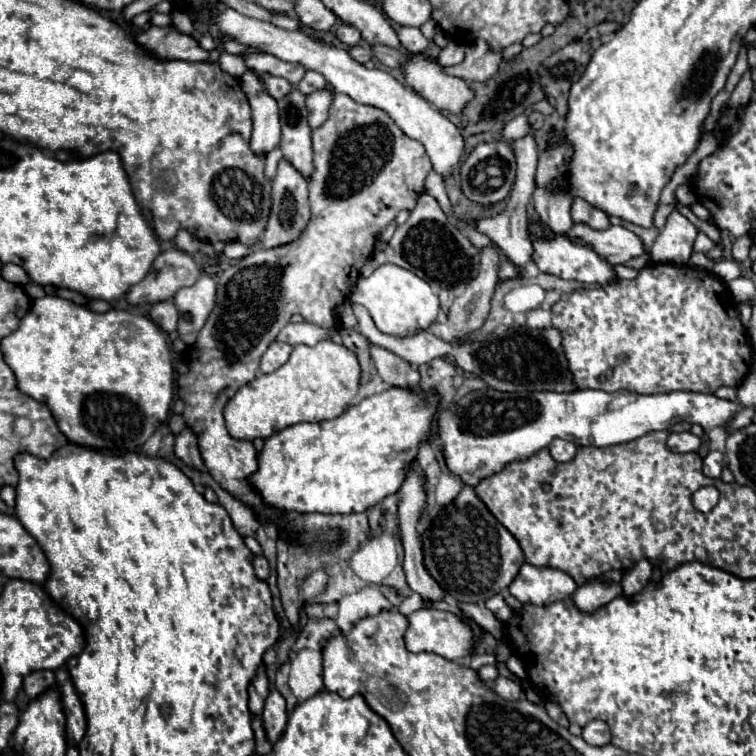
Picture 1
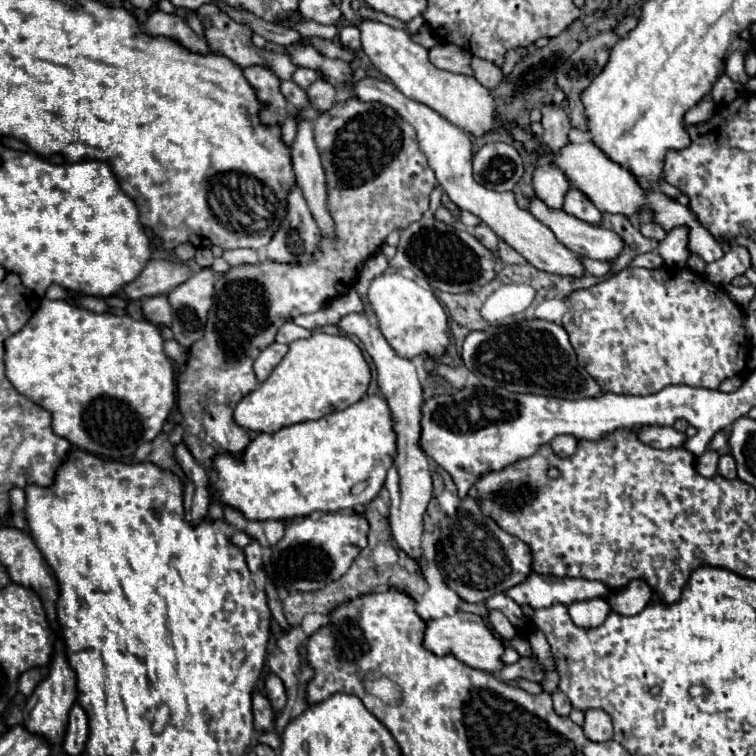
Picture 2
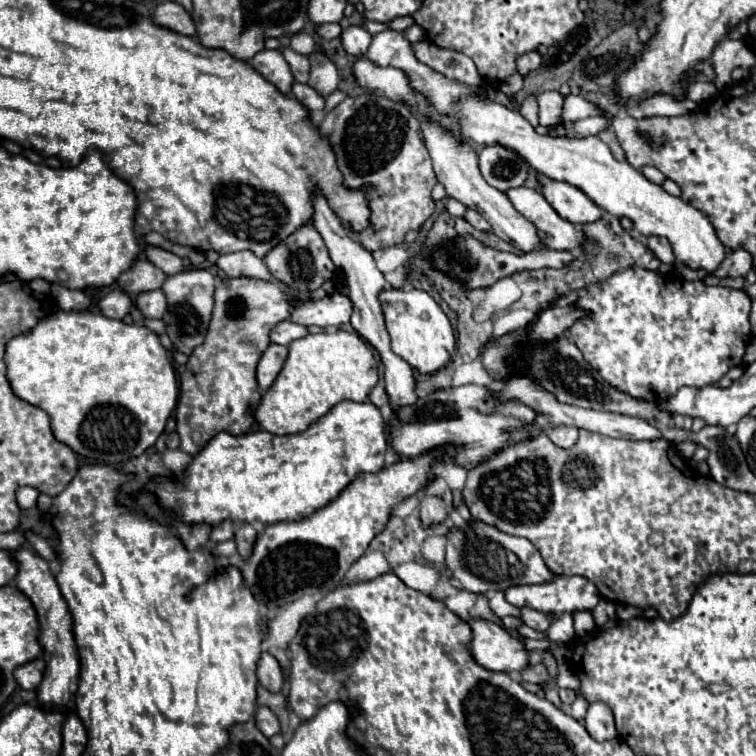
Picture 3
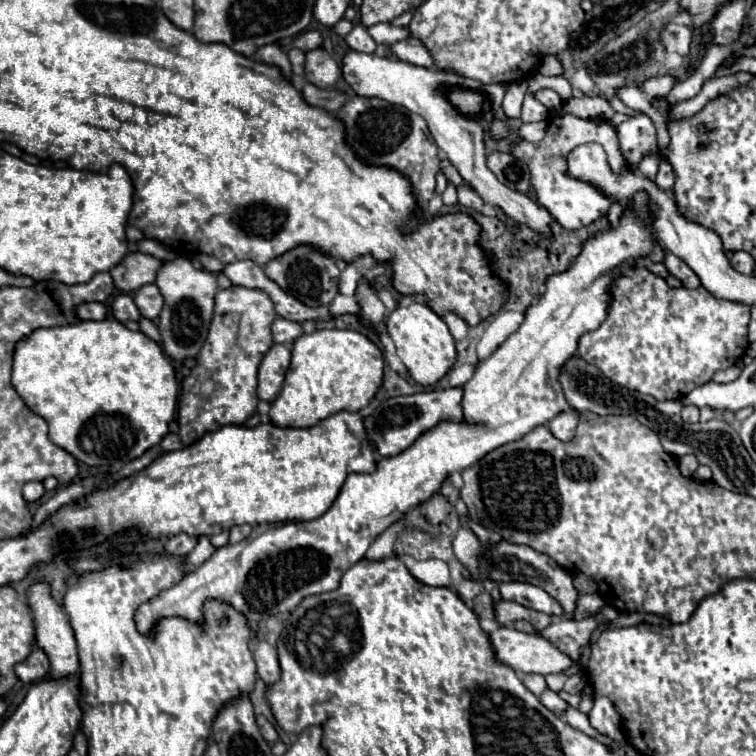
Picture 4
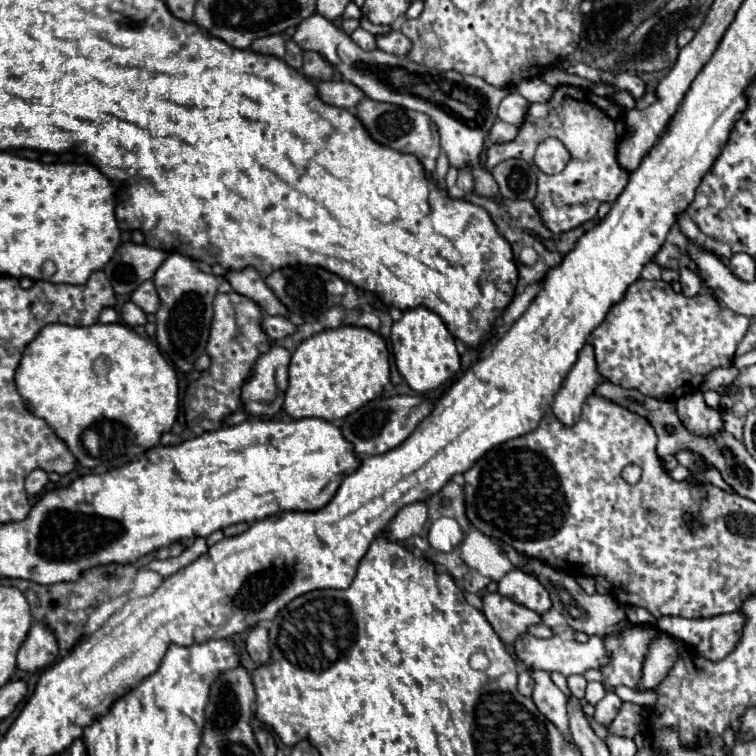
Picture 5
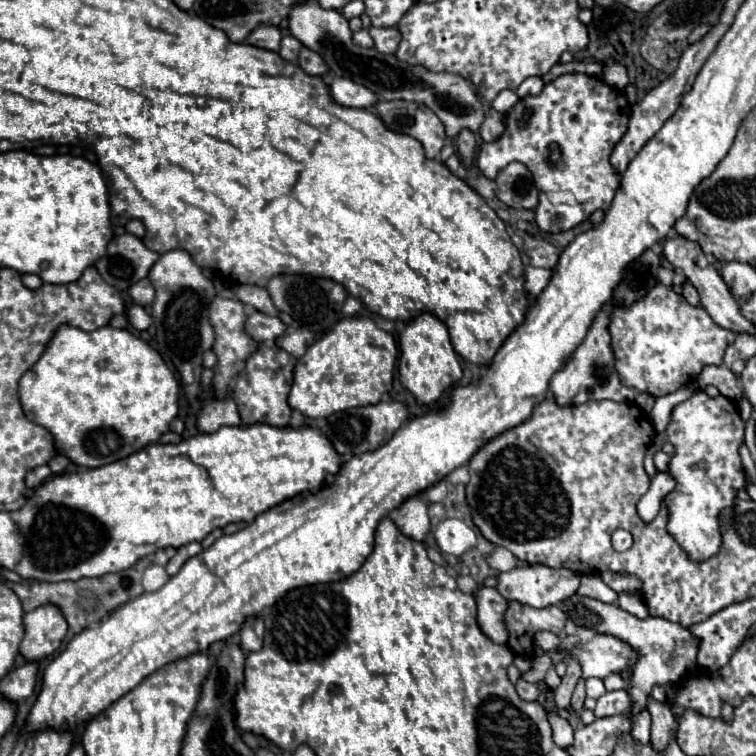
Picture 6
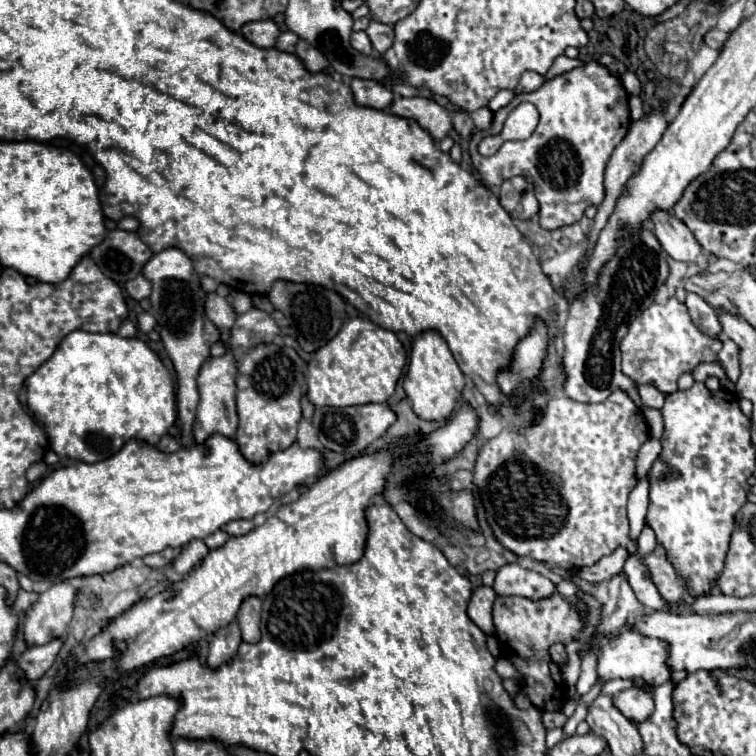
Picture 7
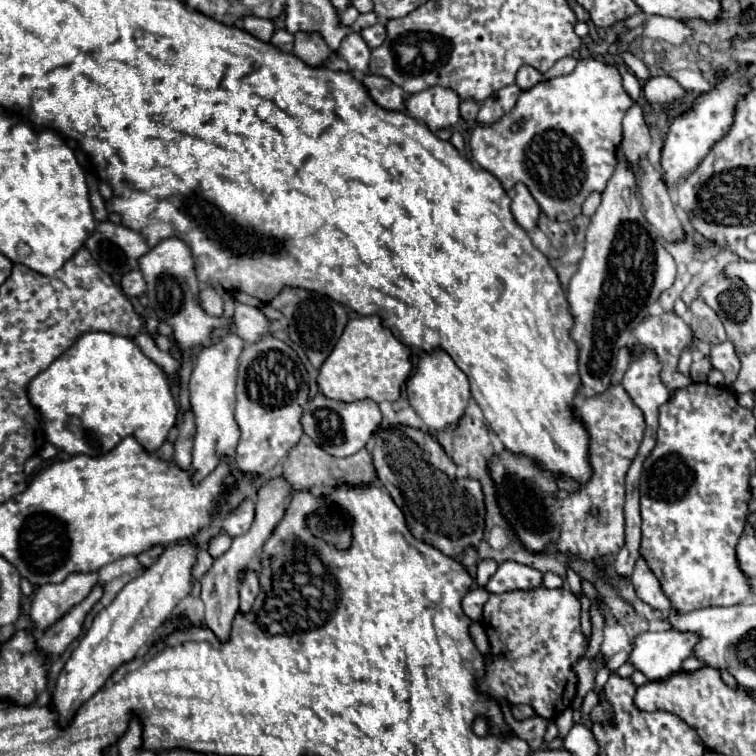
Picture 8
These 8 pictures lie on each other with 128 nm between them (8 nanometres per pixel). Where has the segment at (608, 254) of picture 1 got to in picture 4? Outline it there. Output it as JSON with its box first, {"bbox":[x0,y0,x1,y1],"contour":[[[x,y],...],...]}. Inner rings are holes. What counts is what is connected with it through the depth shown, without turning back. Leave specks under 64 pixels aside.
{"bbox":[342,50,552,238],"contour":[[[350,50],[342,62],[344,80],[352,86],[358,96],[364,98],[382,98],[392,104],[400,104],[416,114],[420,114],[428,130],[438,144],[438,148],[446,154],[446,158],[458,168],[462,178],[472,184],[472,188],[480,194],[480,198],[490,206],[500,206],[506,216],[516,220],[522,226],[528,226],[542,238],[552,236],[552,214],[538,204],[536,200],[510,190],[504,186],[486,166],[486,150],[484,150],[484,128],[496,118],[502,106],[502,98],[506,94],[504,84],[482,84],[472,78],[464,78],[458,74],[448,74],[442,70],[420,68],[396,58],[382,58],[376,54],[362,54]]]}

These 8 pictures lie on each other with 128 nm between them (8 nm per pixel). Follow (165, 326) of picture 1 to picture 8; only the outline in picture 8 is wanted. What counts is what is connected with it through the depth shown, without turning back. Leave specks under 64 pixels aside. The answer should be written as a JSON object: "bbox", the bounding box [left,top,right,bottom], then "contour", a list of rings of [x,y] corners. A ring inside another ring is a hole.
{"bbox":[120,270,146,296],"contour":[[[134,270],[134,272],[128,272],[122,282],[120,282],[122,290],[126,296],[142,296],[146,292],[146,282],[144,282],[144,276],[140,274],[140,270]]]}

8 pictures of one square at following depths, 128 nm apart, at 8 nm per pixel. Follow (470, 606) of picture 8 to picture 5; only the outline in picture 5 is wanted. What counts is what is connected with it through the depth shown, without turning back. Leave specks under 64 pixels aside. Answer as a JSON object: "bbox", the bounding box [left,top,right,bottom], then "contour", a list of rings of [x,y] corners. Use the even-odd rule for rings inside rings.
{"bbox":[482,592,542,642],"contour":[[[498,592],[486,594],[482,600],[482,612],[502,642],[514,642],[526,632],[530,624],[540,624],[542,616],[526,606],[500,596]]]}

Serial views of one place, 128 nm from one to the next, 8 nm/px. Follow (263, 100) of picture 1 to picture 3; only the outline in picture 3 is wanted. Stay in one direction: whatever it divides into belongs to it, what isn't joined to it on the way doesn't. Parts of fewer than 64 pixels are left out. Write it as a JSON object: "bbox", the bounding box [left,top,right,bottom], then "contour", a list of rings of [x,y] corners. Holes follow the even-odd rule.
{"bbox":[250,50,294,94],"contour":[[[262,50],[252,60],[250,66],[260,72],[268,82],[272,82],[282,94],[290,94],[290,86],[294,82],[290,74],[290,66],[278,50]]]}

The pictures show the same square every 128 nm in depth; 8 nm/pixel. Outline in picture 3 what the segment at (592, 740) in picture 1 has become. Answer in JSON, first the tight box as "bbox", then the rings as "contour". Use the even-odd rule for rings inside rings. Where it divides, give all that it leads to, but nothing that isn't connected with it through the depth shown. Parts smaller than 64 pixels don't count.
{"bbox":[584,702,616,740],"contour":[[[594,702],[588,706],[588,714],[584,720],[588,734],[596,740],[612,740],[616,738],[616,726],[612,710],[604,702]]]}

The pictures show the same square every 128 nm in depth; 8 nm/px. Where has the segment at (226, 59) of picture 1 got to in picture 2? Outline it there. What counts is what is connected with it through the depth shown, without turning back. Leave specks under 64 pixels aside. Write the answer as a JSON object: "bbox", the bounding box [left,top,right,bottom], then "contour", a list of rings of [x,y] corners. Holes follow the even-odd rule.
{"bbox":[144,10,212,54],"contour":[[[162,10],[154,12],[148,18],[148,22],[144,24],[144,32],[146,34],[156,34],[156,36],[172,38],[172,40],[180,42],[186,50],[192,50],[196,54],[212,54],[212,50],[208,48],[206,40],[198,38],[192,32],[192,28],[188,28],[184,18],[176,16],[176,14],[164,14]]]}

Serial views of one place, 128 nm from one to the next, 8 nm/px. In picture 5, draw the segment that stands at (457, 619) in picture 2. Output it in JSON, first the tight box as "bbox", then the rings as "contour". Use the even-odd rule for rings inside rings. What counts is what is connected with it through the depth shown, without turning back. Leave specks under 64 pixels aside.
{"bbox":[514,634,610,676],"contour":[[[520,634],[514,642],[514,654],[524,664],[526,670],[560,672],[564,676],[584,674],[588,668],[600,668],[602,664],[606,664],[610,660],[600,636],[590,636],[590,640],[586,644],[580,644],[576,640],[562,640],[560,636],[552,636],[552,638],[542,640],[542,638],[536,638],[530,634]]]}

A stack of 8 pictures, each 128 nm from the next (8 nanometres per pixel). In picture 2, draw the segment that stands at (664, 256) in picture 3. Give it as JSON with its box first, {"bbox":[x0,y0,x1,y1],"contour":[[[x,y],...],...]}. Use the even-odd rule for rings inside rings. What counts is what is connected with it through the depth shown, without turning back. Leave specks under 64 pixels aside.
{"bbox":[640,222,666,240],"contour":[[[646,222],[646,224],[640,224],[640,232],[646,236],[646,238],[654,238],[654,240],[662,240],[666,236],[664,228],[656,222]]]}

